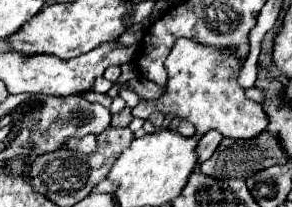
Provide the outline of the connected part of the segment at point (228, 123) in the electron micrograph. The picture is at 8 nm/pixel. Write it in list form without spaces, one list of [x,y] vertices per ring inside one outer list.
[[[183,39],[183,41],[175,41],[169,57],[165,59],[165,69],[167,69],[167,75],[169,75],[165,95],[157,101],[139,101],[131,111],[133,117],[149,119],[149,115],[153,111],[161,111],[163,115],[173,113],[177,121],[181,119],[181,121],[193,123],[197,127],[197,135],[203,135],[209,129],[215,129],[215,131],[221,131],[229,139],[259,137],[267,129],[269,121],[267,121],[267,115],[263,113],[263,107],[257,101],[247,99],[243,87],[239,87],[239,83],[237,83],[241,63],[239,63],[237,57],[231,57],[231,53],[219,53],[217,49],[207,49],[205,45],[195,45],[195,41]]]

